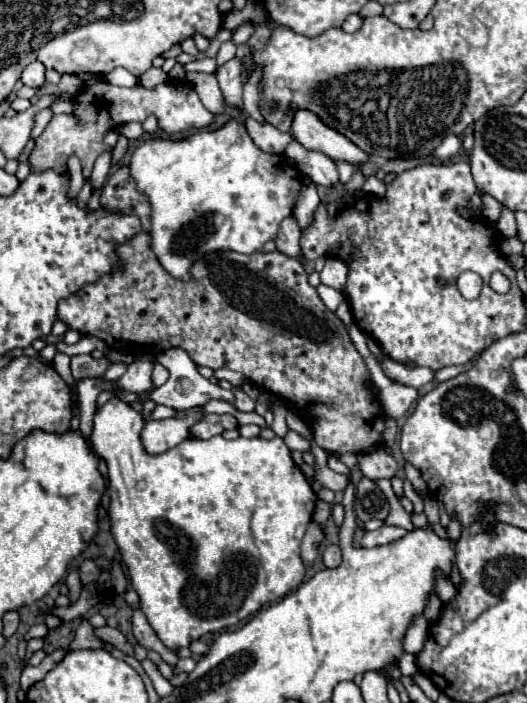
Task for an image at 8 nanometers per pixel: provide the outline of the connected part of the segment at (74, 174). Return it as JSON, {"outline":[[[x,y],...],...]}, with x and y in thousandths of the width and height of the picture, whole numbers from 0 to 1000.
{"outline":[[[146,222],[131,225],[131,250],[135,250],[135,262],[131,262],[127,282],[139,284],[154,273],[154,267],[157,267],[157,248],[154,248],[154,233],[150,233]]]}

